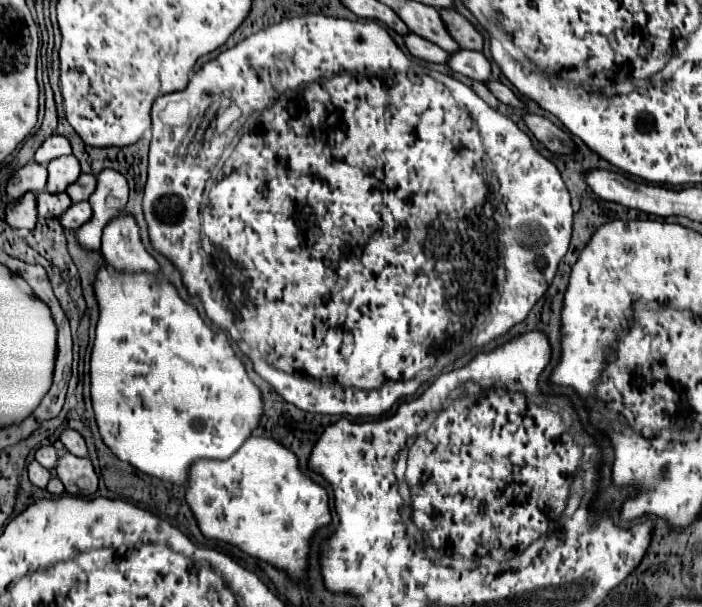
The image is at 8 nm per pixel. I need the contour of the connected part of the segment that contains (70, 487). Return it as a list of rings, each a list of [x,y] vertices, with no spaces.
[[[64,453],[58,459],[56,473],[70,495],[92,495],[98,489],[98,475],[94,473],[90,459],[80,459],[72,453]]]

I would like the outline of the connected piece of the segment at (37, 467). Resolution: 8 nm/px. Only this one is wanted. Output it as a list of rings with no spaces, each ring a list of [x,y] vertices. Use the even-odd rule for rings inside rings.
[[[32,461],[32,463],[28,465],[28,477],[30,477],[32,485],[44,489],[46,483],[48,483],[48,479],[50,479],[50,473],[48,473],[38,461]]]

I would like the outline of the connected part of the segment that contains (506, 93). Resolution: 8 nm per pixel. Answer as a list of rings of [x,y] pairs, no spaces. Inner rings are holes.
[[[486,81],[486,87],[490,89],[490,93],[500,101],[500,103],[506,103],[506,105],[512,105],[512,107],[522,107],[522,103],[518,101],[518,97],[512,93],[512,89],[508,89],[506,85],[498,83],[498,81]]]

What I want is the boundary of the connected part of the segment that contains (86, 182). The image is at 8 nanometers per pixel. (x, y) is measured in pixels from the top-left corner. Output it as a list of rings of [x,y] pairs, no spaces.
[[[82,173],[80,179],[76,179],[76,183],[70,183],[68,185],[66,193],[70,195],[70,199],[74,203],[76,201],[88,201],[88,197],[94,193],[94,187],[96,187],[96,177]]]

